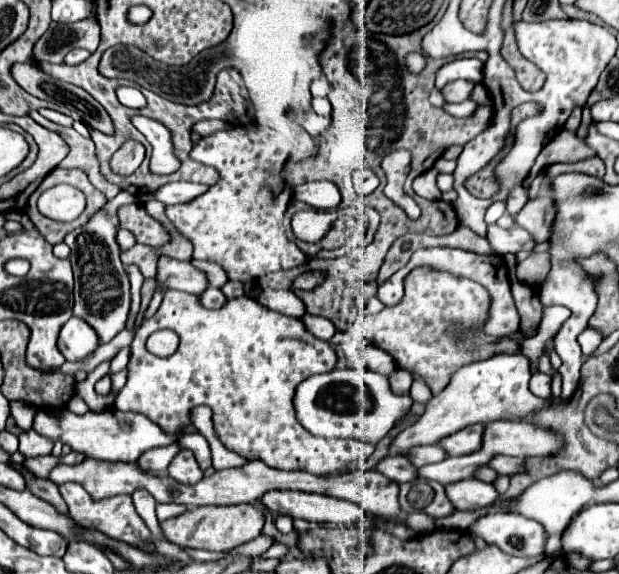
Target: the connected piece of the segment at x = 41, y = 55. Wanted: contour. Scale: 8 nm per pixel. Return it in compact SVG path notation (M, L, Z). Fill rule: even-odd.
M87 18L75 24L51 22L49 30L35 42L33 58L37 62L63 62L63 56L73 48L97 48L101 40L101 28L95 18Z

